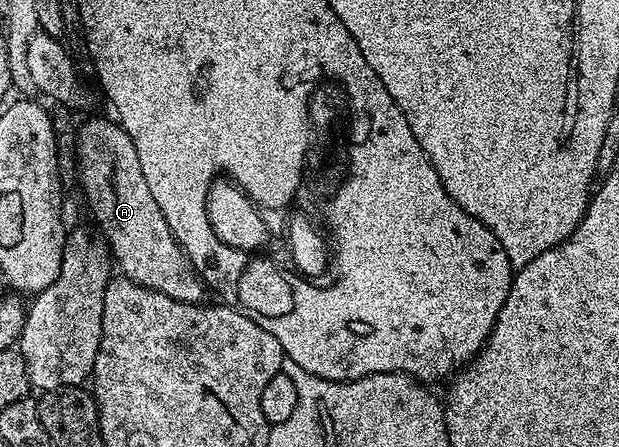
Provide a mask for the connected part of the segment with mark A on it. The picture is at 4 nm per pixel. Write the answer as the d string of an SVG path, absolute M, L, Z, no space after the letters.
M108 117L89 118L75 137L79 181L91 204L91 213L103 232L102 240L122 276L178 301L200 304L204 300L204 282L191 266L191 260L183 254L183 248L175 242L165 215L161 215L161 207L157 207L149 191L149 183L145 183L133 139L129 139L118 120Z

